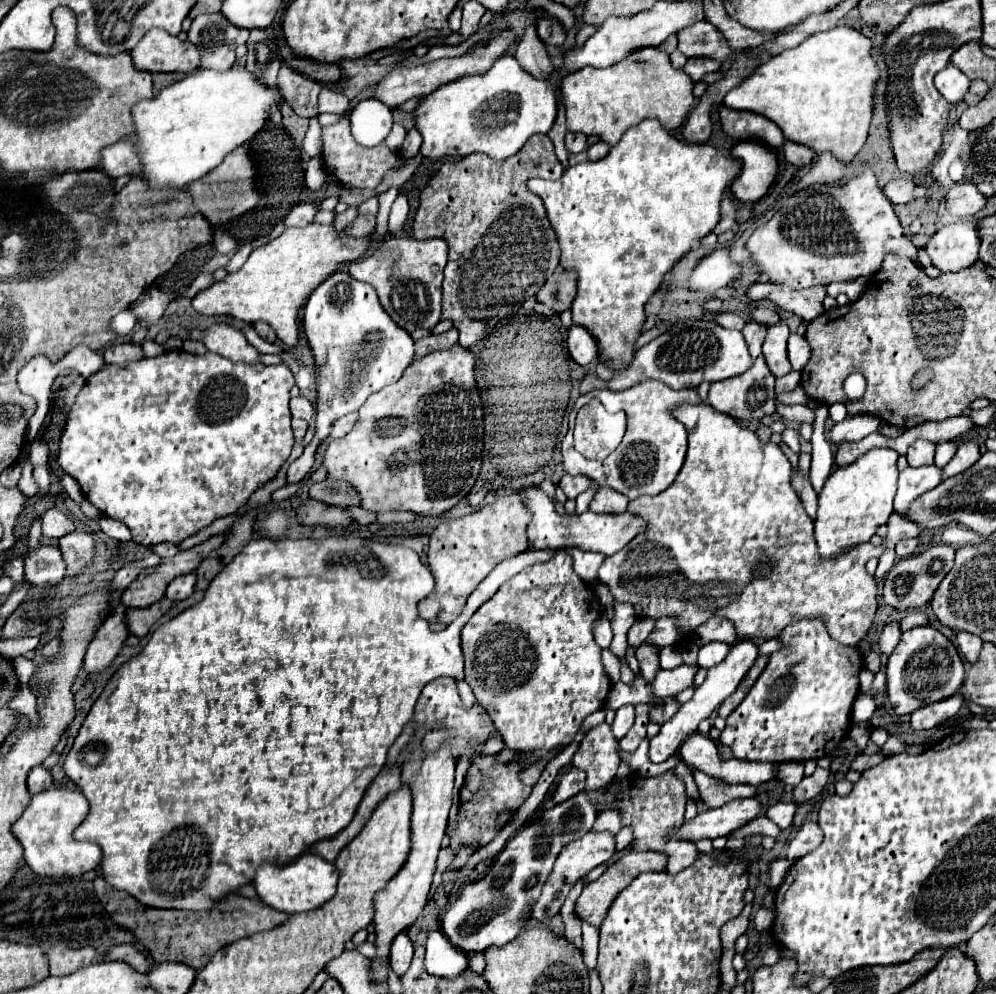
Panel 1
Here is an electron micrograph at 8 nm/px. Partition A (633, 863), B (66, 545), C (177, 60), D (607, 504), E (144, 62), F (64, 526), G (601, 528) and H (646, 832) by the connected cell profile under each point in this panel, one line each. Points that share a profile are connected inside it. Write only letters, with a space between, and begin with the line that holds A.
A
B
C E
D
F
G
H

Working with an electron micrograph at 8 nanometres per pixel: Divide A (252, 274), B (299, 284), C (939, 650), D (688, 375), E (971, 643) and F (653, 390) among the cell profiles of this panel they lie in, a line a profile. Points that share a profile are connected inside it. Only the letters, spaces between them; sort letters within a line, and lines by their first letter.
A B
C
D
E
F

